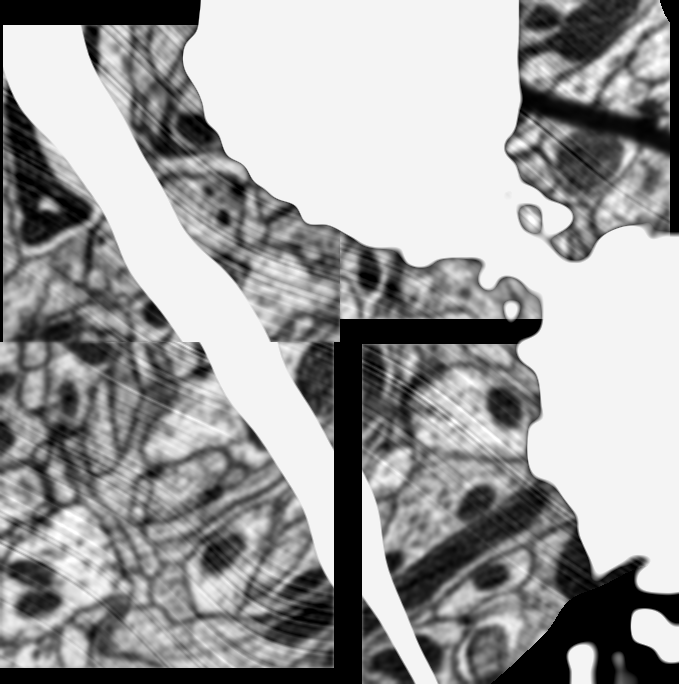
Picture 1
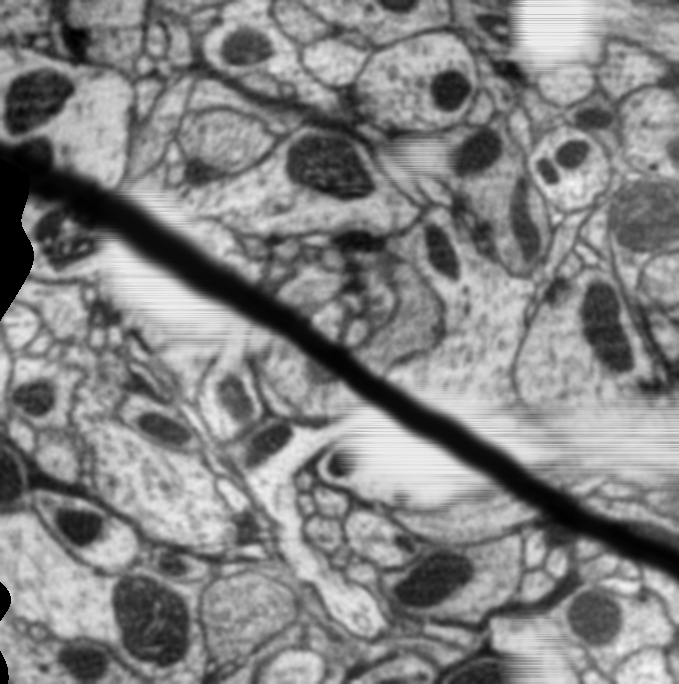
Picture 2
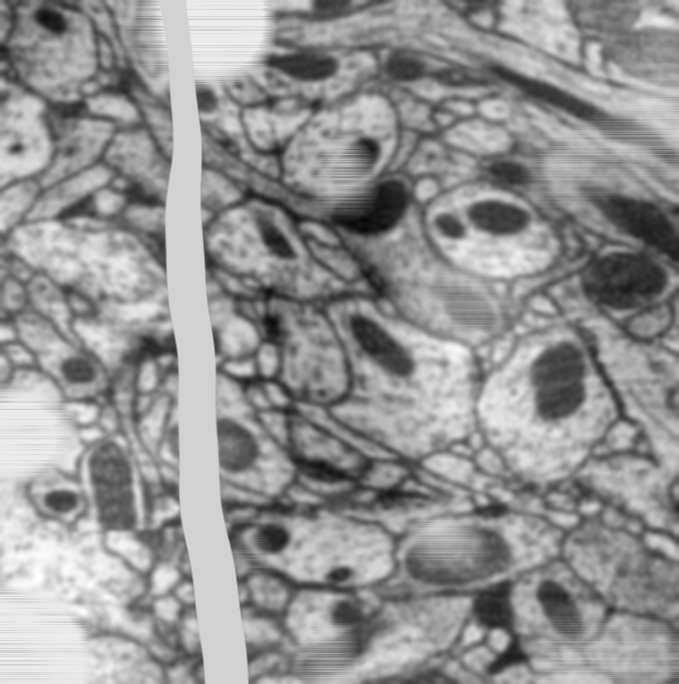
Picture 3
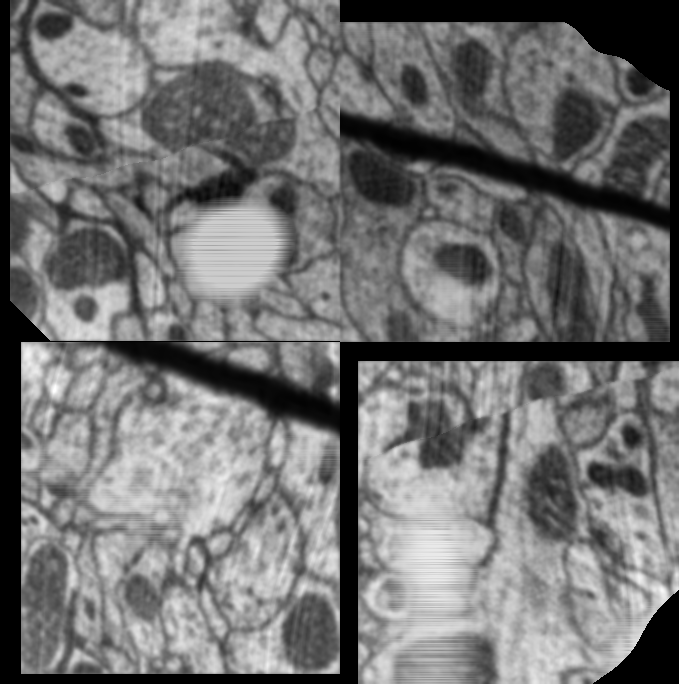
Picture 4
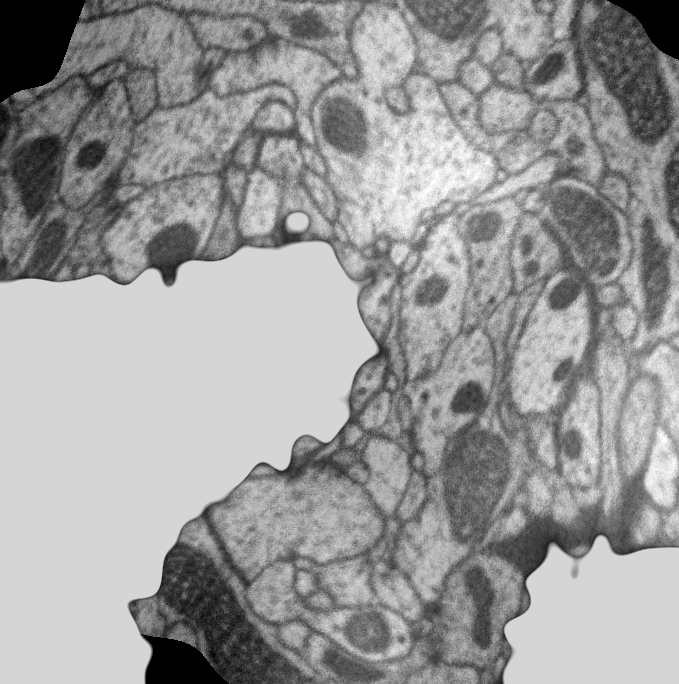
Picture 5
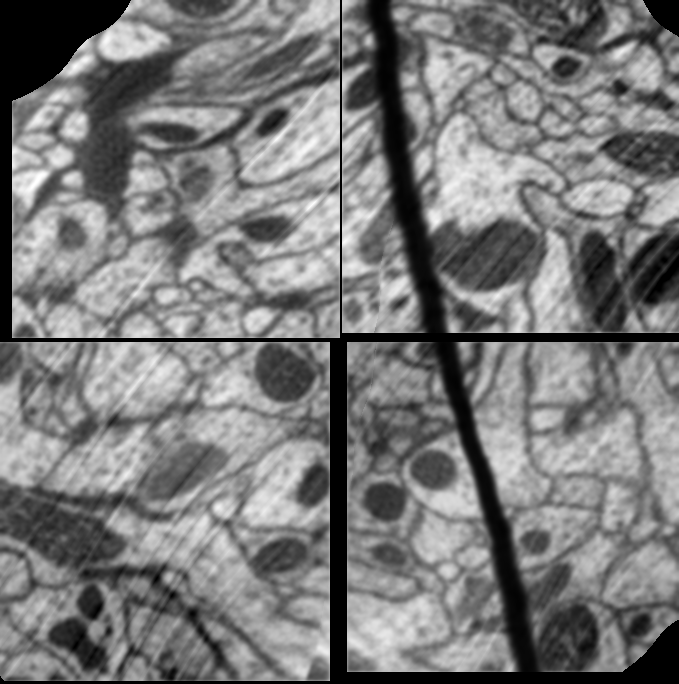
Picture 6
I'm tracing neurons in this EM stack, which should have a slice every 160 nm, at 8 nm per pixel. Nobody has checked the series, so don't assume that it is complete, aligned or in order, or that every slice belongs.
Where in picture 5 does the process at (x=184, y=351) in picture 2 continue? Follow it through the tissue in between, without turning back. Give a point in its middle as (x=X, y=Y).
(x=581, y=159)

